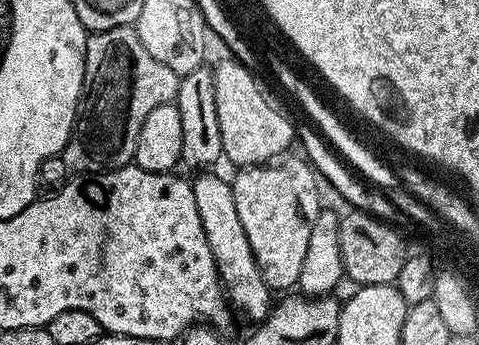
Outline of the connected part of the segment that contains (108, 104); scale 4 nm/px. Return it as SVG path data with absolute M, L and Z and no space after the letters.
M125 24L112 30L89 33L86 37L82 97L78 99L78 113L74 116L70 137L60 153L63 166L70 174L97 174L127 167L134 159L136 138L140 126L144 126L144 118L148 118L154 107L171 103L177 97L179 79L175 72L164 66L164 62L156 62L156 58L144 50L137 27Z

